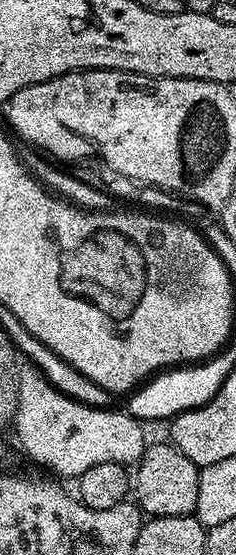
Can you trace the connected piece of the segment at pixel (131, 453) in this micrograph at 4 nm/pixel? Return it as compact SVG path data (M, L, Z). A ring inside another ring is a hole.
M36 368L22 369L17 380L17 438L21 446L41 466L46 466L54 475L62 479L76 480L87 468L95 468L95 464L111 464L119 462L122 464L133 464L145 453L147 439L145 439L146 428L140 421L128 412L113 410L114 408L98 408L96 406L85 406L66 394L56 390L49 379Z

